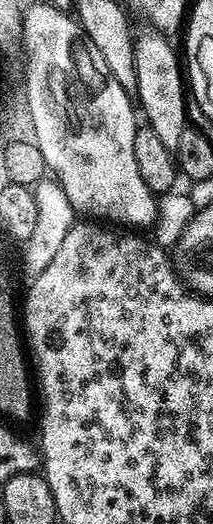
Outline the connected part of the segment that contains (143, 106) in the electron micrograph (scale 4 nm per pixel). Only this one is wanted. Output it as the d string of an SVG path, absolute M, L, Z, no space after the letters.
M147 30L135 37L134 40L134 64L136 66L136 87L134 89L135 97L138 99L138 108L146 119L147 127L154 130L154 134L158 134L158 138L162 138L163 144L167 148L175 149L178 146L178 137L182 134L184 128L189 127L188 120L188 104L184 101L184 92L186 96L186 76L182 71L182 60L176 57L176 52L172 49L172 44L167 35L163 32L155 30Z

